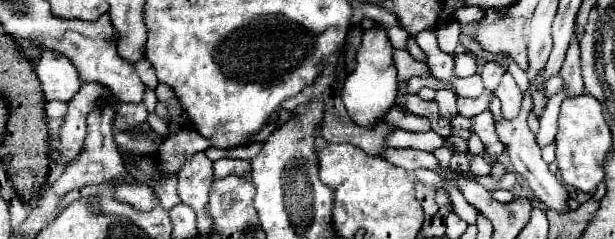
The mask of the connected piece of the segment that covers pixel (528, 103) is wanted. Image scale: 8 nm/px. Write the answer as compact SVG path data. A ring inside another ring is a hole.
M542 69L536 76L535 80L529 84L523 98L519 117L509 119L509 121L507 121L507 119L495 121L495 127L497 127L497 135L499 135L501 143L507 147L507 153L509 153L509 157L511 157L511 163L513 163L517 175L521 175L521 177L527 181L527 185L529 185L531 191L535 193L535 197L537 197L541 203L545 203L547 209L555 209L557 213L567 213L567 211L569 211L569 205L567 205L567 201L569 201L569 193L567 193L565 185L563 185L553 173L549 173L547 163L541 159L541 149L539 149L539 145L537 145L537 141L535 141L535 135L533 135L533 133L529 131L529 127L527 127L527 113L530 113L532 108L531 93L541 82L543 73L544 69Z

